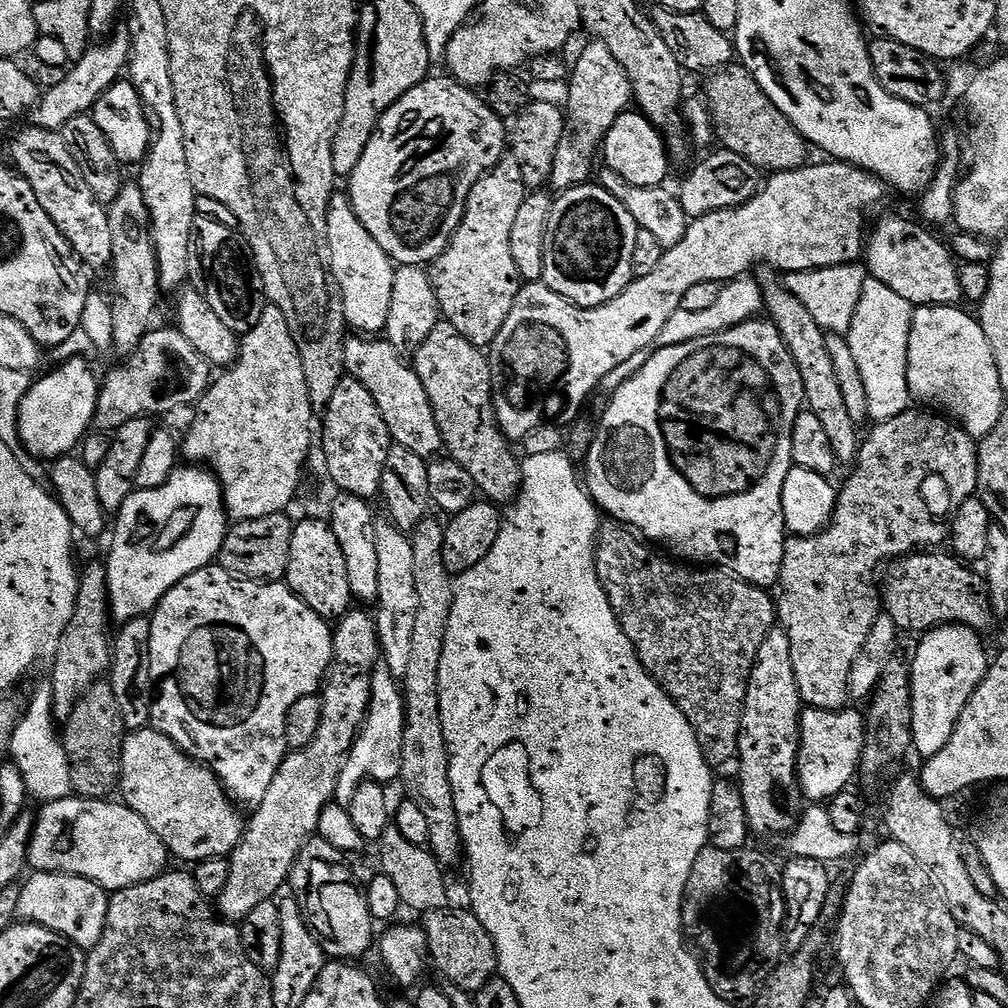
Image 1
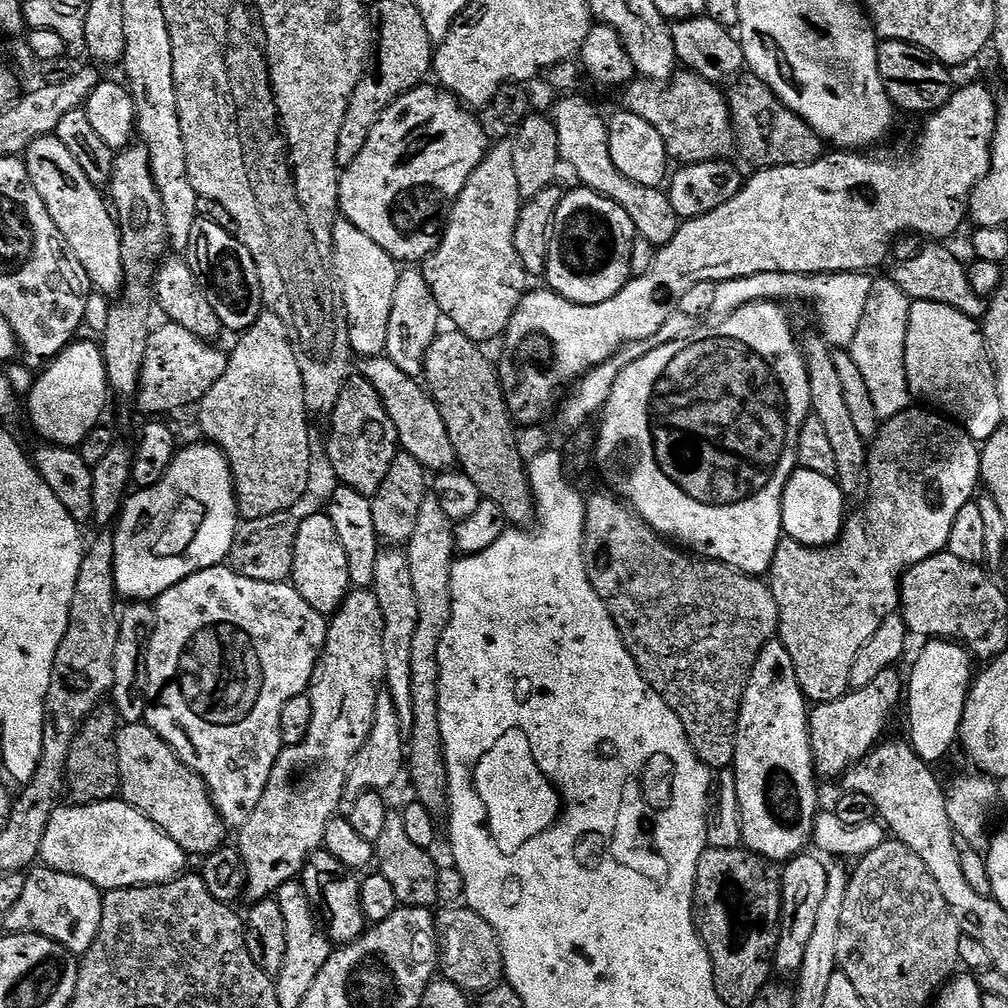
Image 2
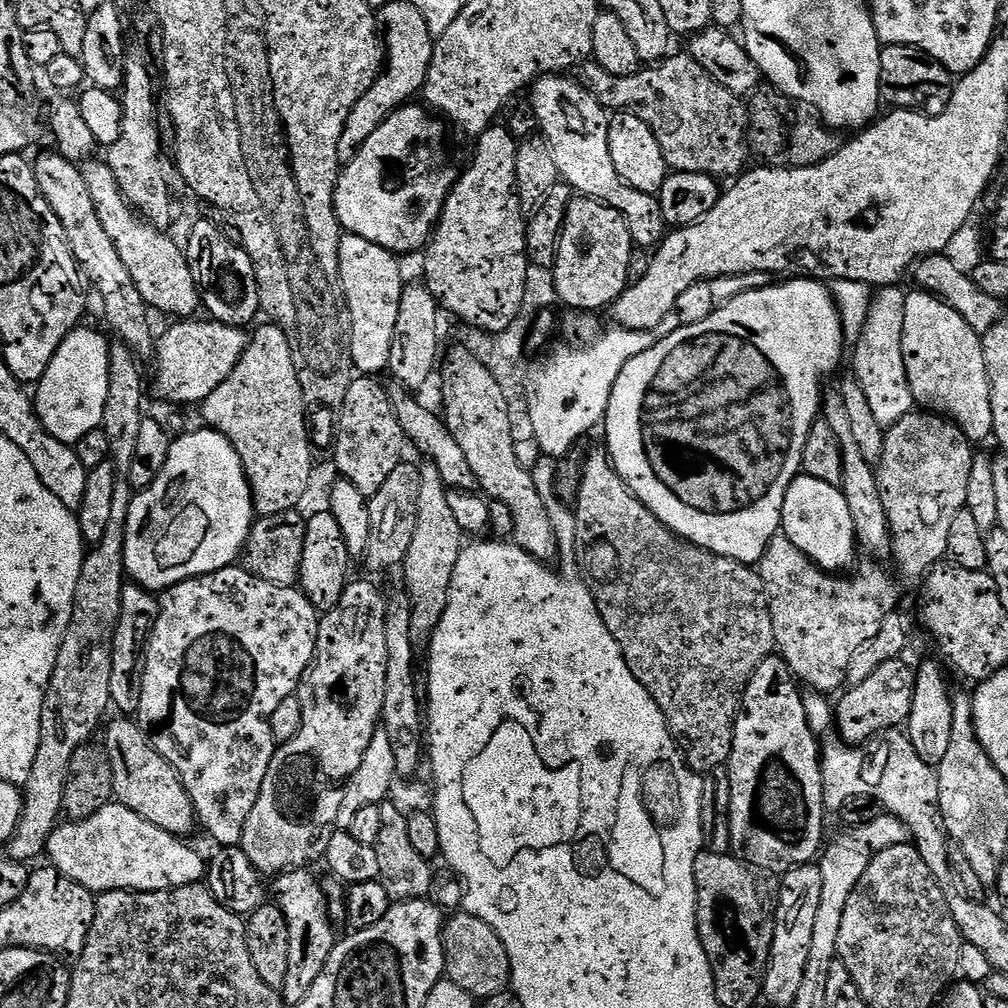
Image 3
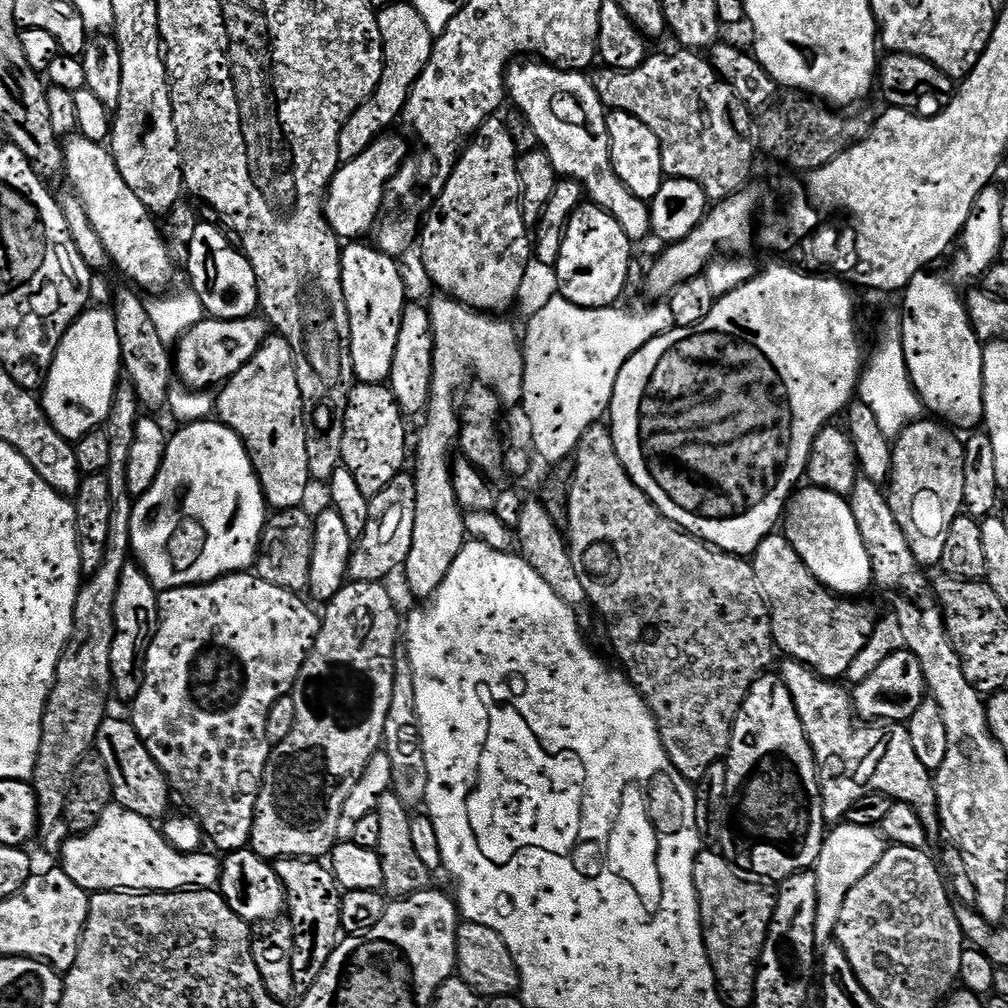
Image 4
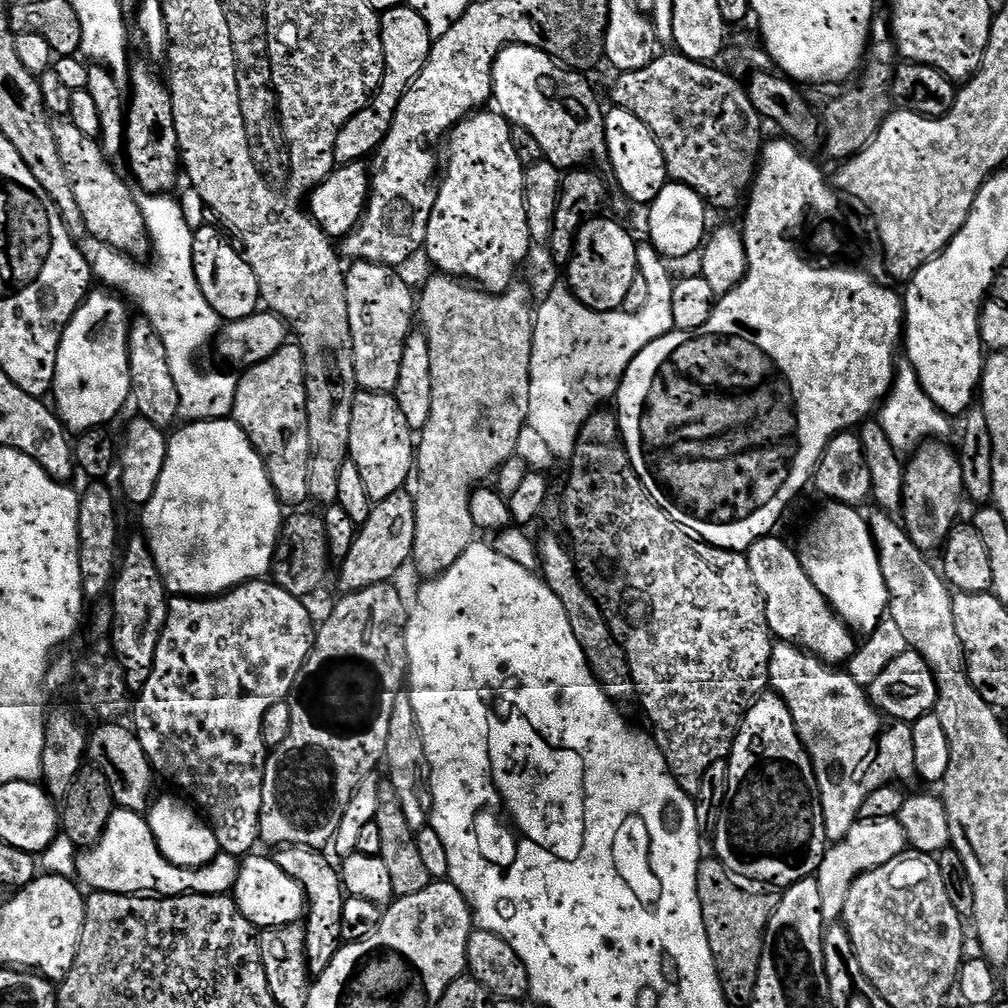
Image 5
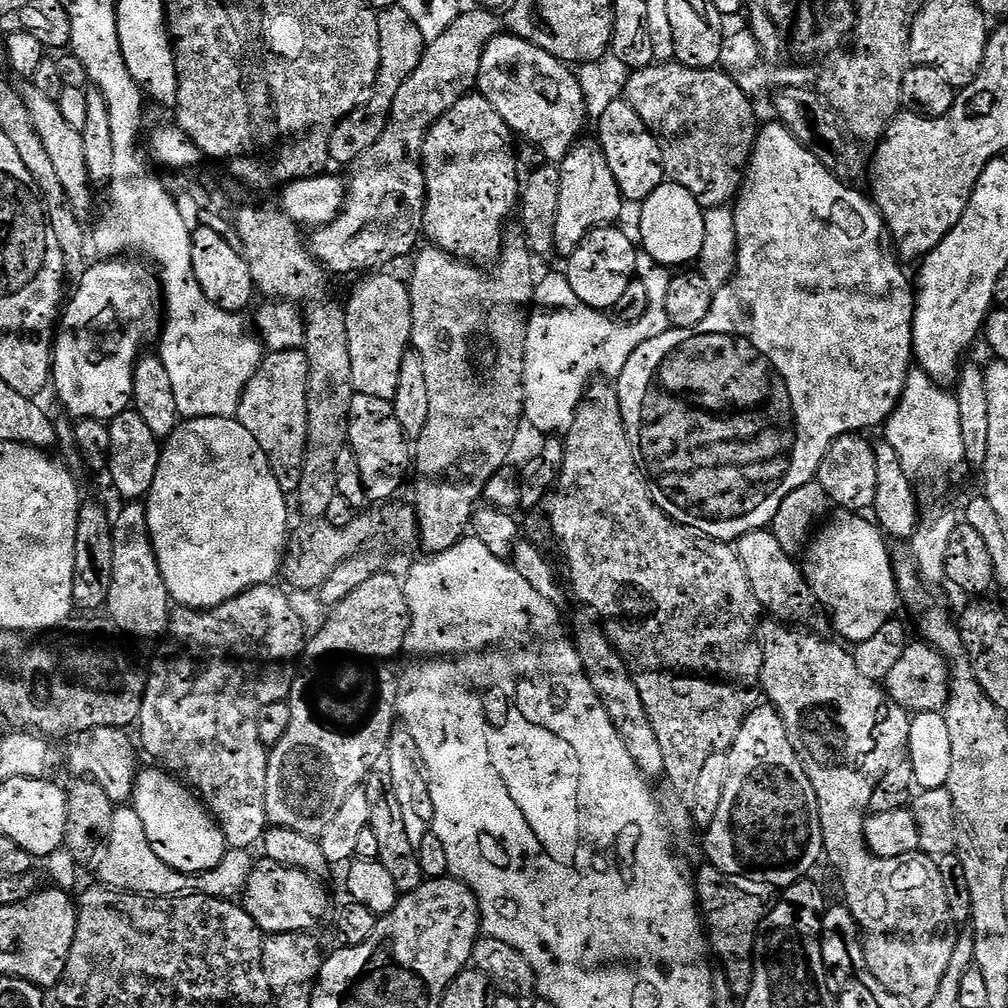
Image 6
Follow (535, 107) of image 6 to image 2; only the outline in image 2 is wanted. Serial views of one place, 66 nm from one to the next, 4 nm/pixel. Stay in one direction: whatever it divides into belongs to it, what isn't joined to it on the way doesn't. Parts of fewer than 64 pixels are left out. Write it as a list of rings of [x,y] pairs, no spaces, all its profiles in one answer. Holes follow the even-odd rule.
[[[580,94],[565,95],[550,111],[558,132],[561,161],[576,171],[576,176],[580,179],[577,181],[583,187],[618,202],[618,206],[622,206],[622,210],[630,214],[637,236],[646,238],[646,242],[650,242],[657,250],[665,248],[682,223],[671,206],[671,198],[667,191],[660,188],[643,188],[630,182],[630,178],[626,178],[626,174],[622,174],[622,170],[614,166],[614,158],[610,158],[608,149],[608,125],[605,117],[600,117],[599,110],[582,97]]]

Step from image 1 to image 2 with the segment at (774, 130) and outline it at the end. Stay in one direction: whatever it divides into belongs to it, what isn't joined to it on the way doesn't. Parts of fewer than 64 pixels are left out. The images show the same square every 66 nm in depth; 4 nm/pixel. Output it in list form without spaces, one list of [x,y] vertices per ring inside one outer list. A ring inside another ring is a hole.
[[[758,77],[741,78],[727,89],[726,97],[735,132],[735,147],[757,169],[806,166],[825,155],[826,144],[813,128],[794,114]]]

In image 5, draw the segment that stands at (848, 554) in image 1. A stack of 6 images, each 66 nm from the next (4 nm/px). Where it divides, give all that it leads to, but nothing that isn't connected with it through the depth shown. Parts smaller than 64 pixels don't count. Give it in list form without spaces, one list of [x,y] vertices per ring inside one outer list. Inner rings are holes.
[[[940,438],[917,444],[904,464],[902,523],[908,537],[922,550],[943,545],[957,523],[960,500],[965,499],[962,466],[957,449]],[[769,534],[755,540],[746,549],[746,555],[750,574],[754,574],[754,582],[764,600],[768,629],[777,641],[803,648],[829,666],[843,665],[854,655],[858,640],[853,629],[837,616],[818,586],[810,582],[793,545],[791,548],[776,534]]]

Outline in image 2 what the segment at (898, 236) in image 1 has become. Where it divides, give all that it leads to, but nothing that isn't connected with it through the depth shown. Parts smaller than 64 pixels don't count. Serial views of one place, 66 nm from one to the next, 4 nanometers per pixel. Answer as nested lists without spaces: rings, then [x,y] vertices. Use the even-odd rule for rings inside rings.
[[[924,242],[921,248],[916,248],[905,260],[896,264],[896,269],[890,272],[890,279],[896,283],[911,301],[941,303],[952,307],[970,319],[983,321],[986,311],[985,297],[974,294],[974,286],[970,286],[970,278],[965,261],[960,261],[950,249],[944,248],[940,242]]]

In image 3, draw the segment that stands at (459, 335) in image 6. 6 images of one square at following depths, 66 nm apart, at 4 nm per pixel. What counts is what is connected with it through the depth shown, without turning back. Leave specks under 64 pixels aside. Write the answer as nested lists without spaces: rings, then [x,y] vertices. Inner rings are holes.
[[[428,462],[420,468],[422,490],[418,490],[418,522],[414,526],[414,538],[402,565],[404,584],[409,600],[412,601],[413,637],[431,637],[446,614],[446,602],[450,582],[454,578],[454,566],[462,551],[462,533],[450,510],[449,489],[445,488],[435,464]]]

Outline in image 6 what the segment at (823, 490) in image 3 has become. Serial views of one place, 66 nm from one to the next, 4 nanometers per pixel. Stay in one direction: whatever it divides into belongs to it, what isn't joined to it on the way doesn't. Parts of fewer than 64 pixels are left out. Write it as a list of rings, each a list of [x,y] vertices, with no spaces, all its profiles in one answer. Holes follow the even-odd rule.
[[[833,515],[815,533],[814,539],[803,553],[802,571],[804,579],[812,588],[812,593],[816,595],[819,607],[823,611],[825,608],[832,615],[833,626],[849,640],[847,641],[849,645],[855,646],[866,642],[866,638],[871,638],[873,634],[878,634],[878,630],[882,630],[885,622],[895,613],[892,611],[898,608],[898,593],[892,574],[890,548],[889,545],[884,545],[886,541],[884,532],[871,519],[863,515],[836,515],[840,516]]]

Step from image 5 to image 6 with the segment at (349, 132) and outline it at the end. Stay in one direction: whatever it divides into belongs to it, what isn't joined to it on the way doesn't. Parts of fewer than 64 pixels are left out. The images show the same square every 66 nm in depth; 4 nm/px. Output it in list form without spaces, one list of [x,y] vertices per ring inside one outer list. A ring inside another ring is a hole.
[[[399,6],[385,8],[377,15],[378,42],[380,43],[380,69],[376,85],[372,87],[372,96],[360,108],[355,108],[344,120],[338,122],[334,134],[330,134],[328,143],[328,158],[333,165],[344,164],[351,166],[358,158],[358,154],[366,154],[388,125],[388,118],[392,115],[394,98],[398,90],[402,90],[402,82],[418,70],[418,62],[424,57],[426,42],[422,38],[422,30],[414,23],[414,18],[406,14],[406,10]]]

